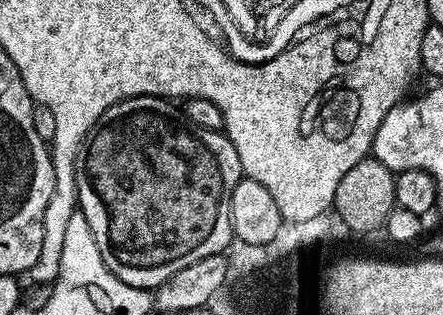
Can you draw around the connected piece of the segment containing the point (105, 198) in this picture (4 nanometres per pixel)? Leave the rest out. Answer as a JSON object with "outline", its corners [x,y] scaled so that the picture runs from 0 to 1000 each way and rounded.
{"outline":[[[307,305],[244,343],[199,419],[172,508],[176,667],[217,749],[235,838],[278,908],[354,914],[406,851],[424,851],[460,813],[503,803],[524,759],[524,597],[551,559],[542,495],[501,413],[451,406],[393,337],[372,311]]]}

